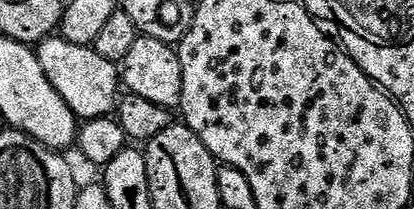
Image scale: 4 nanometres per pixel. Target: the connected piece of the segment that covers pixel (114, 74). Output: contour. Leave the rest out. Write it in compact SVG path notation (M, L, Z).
M52 36L38 43L37 53L45 76L78 119L91 121L114 113L121 92L121 72L116 63L105 60L94 48L73 44L62 36Z

